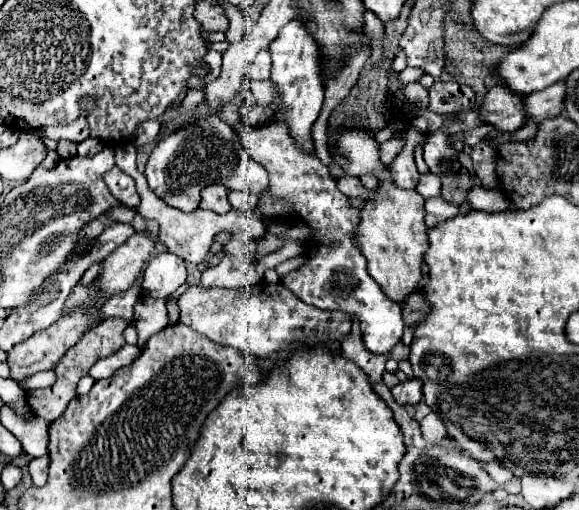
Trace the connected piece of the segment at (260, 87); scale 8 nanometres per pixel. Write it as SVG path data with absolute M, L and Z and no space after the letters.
M251 80L250 88L258 103L268 103L268 99L272 99L272 83L270 81Z

